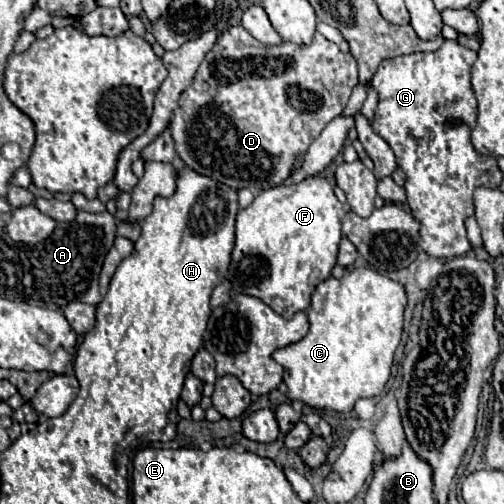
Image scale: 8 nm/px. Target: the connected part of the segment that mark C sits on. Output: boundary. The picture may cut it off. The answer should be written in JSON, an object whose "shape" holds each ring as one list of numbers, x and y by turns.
{"shape":[[355,268,343,278,327,278,317,284,311,306,307,308,309,332,295,344,277,348,271,358,283,366,283,382,287,386,289,400,301,400,303,404,319,410,349,412,353,410,355,400,367,396,379,396,385,390,385,384,391,374,393,354,401,342,403,332,403,310,407,304,405,288,391,278,369,270]]}

